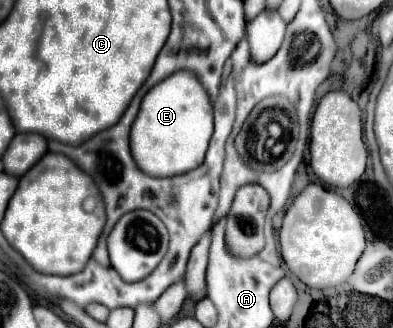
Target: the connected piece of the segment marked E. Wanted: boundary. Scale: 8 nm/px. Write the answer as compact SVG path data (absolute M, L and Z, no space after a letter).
M176 72L158 82L142 100L130 130L130 152L136 166L154 178L178 176L204 162L208 140L214 132L212 106L206 90L192 72Z

